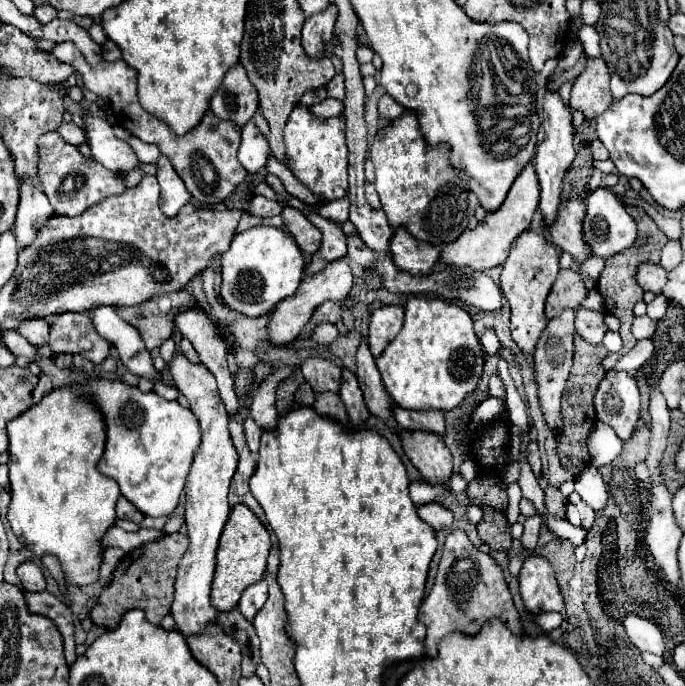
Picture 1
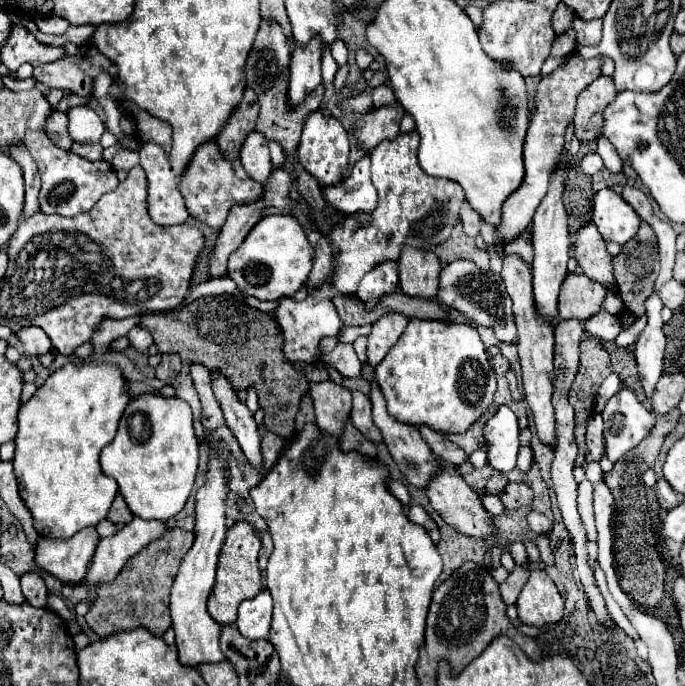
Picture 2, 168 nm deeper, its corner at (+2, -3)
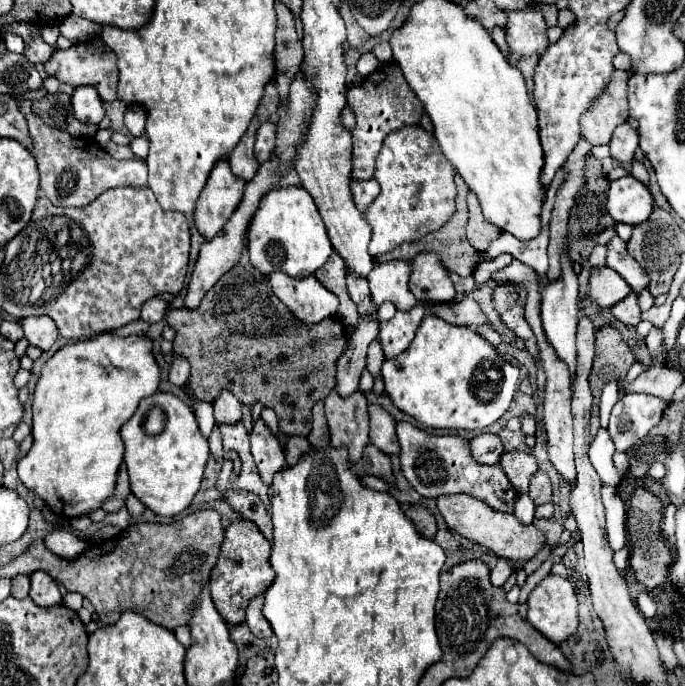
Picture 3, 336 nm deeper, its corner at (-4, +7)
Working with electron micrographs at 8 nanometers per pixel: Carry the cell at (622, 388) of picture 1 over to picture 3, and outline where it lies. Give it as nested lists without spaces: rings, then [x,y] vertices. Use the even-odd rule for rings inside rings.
[[[626,393],[612,409],[608,433],[614,439],[616,451],[626,451],[642,437],[648,435],[652,427],[658,425],[666,403],[652,395]]]

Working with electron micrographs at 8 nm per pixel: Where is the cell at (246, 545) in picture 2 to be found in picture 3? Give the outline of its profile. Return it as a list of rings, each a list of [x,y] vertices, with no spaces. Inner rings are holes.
[[[248,519],[232,521],[232,525],[226,529],[224,543],[222,543],[222,549],[218,555],[218,563],[210,573],[212,601],[226,623],[230,623],[230,625],[242,623],[248,601],[254,599],[256,595],[262,595],[266,591],[266,587],[272,583],[274,571],[270,569],[268,557],[270,557],[270,543],[256,529],[256,523],[252,523]]]

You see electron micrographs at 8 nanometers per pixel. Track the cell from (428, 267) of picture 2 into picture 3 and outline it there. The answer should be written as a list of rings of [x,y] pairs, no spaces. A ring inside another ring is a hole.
[[[420,253],[414,257],[408,287],[418,301],[442,303],[456,299],[450,273],[440,265],[436,253]]]

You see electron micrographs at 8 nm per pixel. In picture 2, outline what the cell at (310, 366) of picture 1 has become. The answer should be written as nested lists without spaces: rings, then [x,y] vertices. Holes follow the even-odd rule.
[[[328,379],[312,385],[310,395],[314,399],[318,427],[342,439],[344,425],[350,419],[352,411],[352,393],[346,387],[336,385],[334,381]]]

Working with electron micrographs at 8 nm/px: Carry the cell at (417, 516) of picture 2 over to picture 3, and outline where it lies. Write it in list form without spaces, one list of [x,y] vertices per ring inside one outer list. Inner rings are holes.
[[[420,503],[408,505],[408,507],[406,507],[406,515],[416,523],[416,529],[418,529],[424,537],[434,539],[438,527],[436,527],[436,519],[434,519],[434,515],[430,513],[428,507],[424,507],[424,505],[420,505]]]

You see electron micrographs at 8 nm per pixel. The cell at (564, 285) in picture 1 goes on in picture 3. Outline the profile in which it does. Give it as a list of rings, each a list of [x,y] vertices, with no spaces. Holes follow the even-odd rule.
[[[594,267],[588,277],[588,299],[596,301],[600,307],[612,307],[620,299],[624,299],[632,289],[626,281],[608,267]]]

